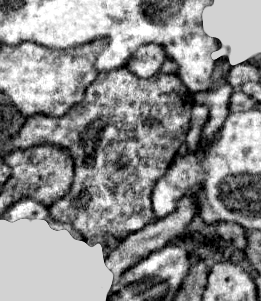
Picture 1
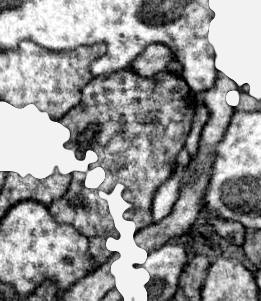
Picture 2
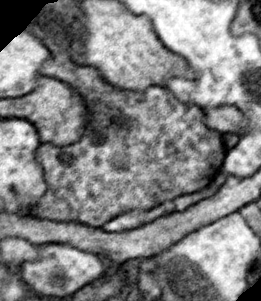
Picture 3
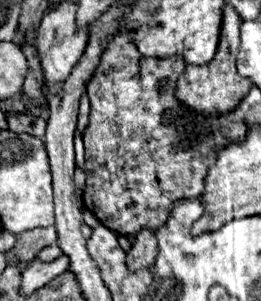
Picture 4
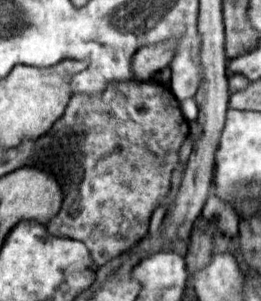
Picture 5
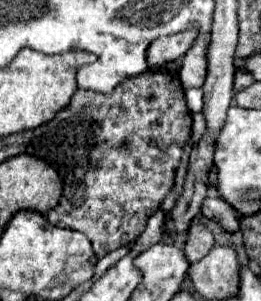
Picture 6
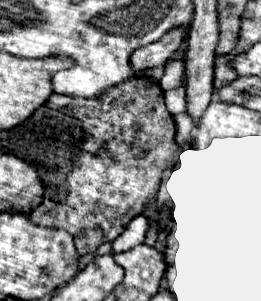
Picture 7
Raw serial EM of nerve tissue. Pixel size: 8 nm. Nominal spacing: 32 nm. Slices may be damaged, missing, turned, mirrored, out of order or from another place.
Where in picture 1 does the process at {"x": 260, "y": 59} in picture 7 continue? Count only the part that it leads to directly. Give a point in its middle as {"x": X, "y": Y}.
{"x": 241, "y": 73}

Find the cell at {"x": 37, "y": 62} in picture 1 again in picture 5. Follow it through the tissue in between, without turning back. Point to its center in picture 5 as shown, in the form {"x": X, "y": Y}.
{"x": 29, "y": 103}

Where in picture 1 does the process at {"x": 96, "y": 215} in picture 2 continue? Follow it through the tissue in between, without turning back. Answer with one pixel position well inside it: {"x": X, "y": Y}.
{"x": 126, "y": 129}

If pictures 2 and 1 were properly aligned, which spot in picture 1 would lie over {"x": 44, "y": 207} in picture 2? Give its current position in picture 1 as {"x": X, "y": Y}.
{"x": 44, "y": 208}

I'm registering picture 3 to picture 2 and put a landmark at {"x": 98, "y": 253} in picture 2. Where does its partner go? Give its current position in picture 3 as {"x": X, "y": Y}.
{"x": 41, "y": 206}

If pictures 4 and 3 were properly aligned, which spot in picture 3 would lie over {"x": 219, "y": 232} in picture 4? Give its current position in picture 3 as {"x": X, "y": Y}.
{"x": 181, "y": 52}

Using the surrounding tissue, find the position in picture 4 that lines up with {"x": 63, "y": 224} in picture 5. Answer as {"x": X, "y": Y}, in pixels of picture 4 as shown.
{"x": 169, "y": 68}

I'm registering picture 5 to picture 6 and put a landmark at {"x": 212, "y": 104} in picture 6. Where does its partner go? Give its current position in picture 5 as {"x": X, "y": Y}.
{"x": 208, "y": 109}

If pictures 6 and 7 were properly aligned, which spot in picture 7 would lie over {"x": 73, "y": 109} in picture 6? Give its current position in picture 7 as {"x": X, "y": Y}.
{"x": 51, "y": 109}

